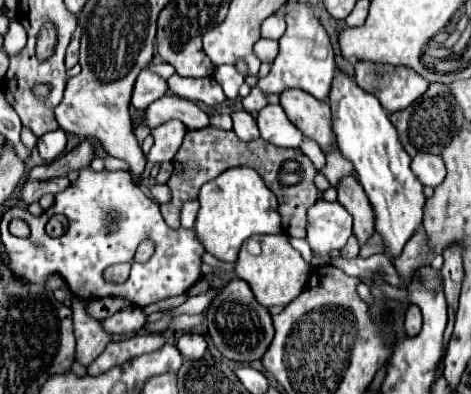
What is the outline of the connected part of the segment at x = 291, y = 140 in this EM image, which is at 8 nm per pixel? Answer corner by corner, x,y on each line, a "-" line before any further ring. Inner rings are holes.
267,105
257,113
257,125
261,139
277,147
301,147
305,135
287,119
281,105

